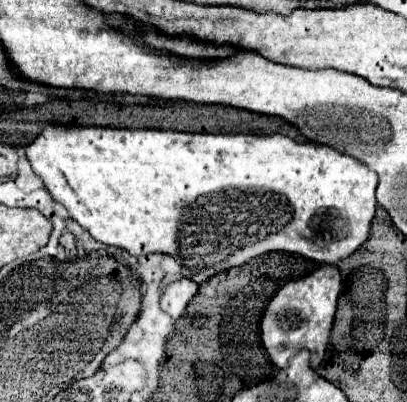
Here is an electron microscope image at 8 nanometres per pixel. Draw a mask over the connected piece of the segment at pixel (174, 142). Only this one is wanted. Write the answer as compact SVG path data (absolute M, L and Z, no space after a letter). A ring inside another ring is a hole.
M45 125L31 143L23 145L23 151L33 173L41 177L51 197L67 209L73 221L83 223L83 229L97 241L121 247L133 255L167 253L183 267L183 277L195 283L203 283L225 269L241 267L273 251L297 253L317 263L335 265L369 239L377 207L375 189L379 177L375 171L331 147L299 143L285 135L215 135L161 129ZM329 210L338 211L341 219L349 222L351 233L347 237L323 241L323 237L313 235L309 229L311 217Z

